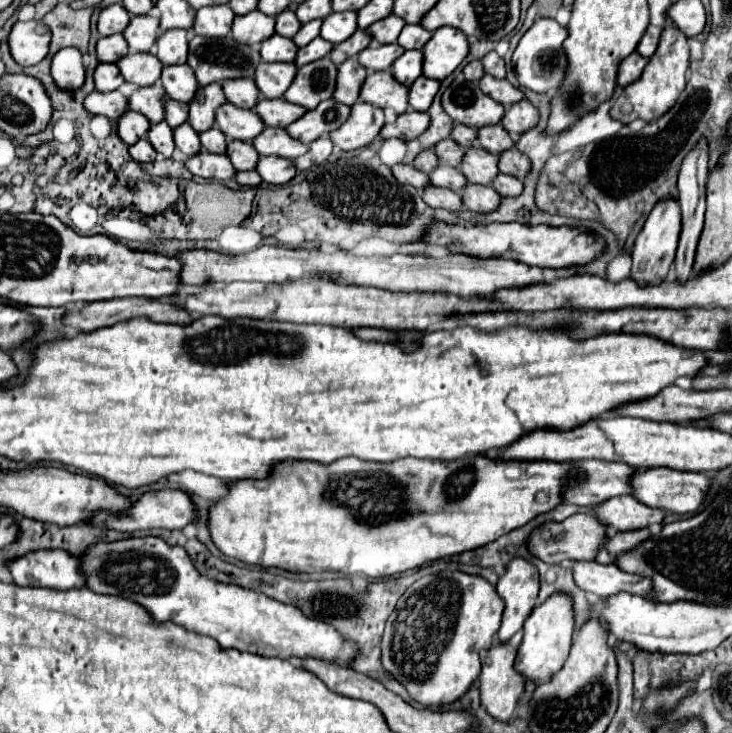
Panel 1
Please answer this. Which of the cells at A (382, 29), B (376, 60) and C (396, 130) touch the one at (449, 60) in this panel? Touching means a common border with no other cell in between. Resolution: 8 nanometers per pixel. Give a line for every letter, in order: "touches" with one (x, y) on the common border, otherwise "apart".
A: apart
B: apart
C: apart

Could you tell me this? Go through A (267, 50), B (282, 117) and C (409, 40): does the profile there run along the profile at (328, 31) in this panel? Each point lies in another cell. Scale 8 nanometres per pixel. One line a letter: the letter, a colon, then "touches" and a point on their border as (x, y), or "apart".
A: apart
B: apart
C: apart

